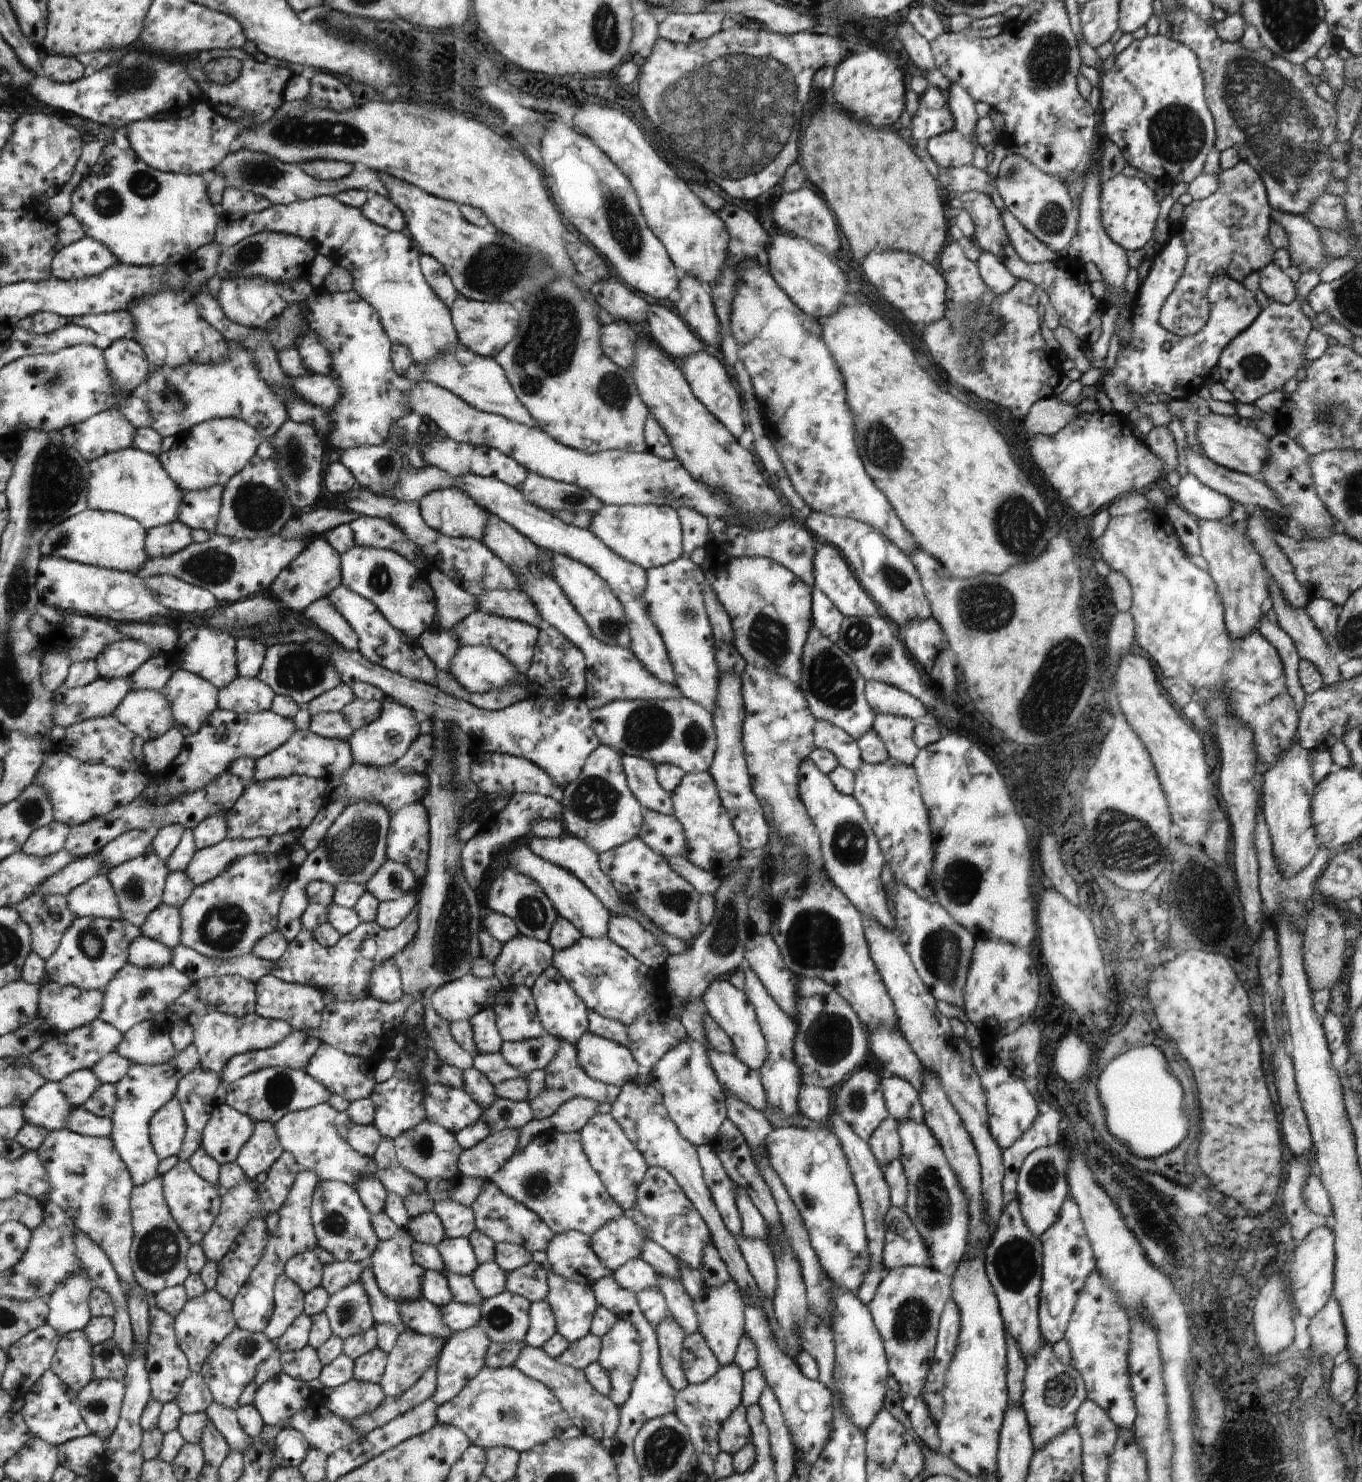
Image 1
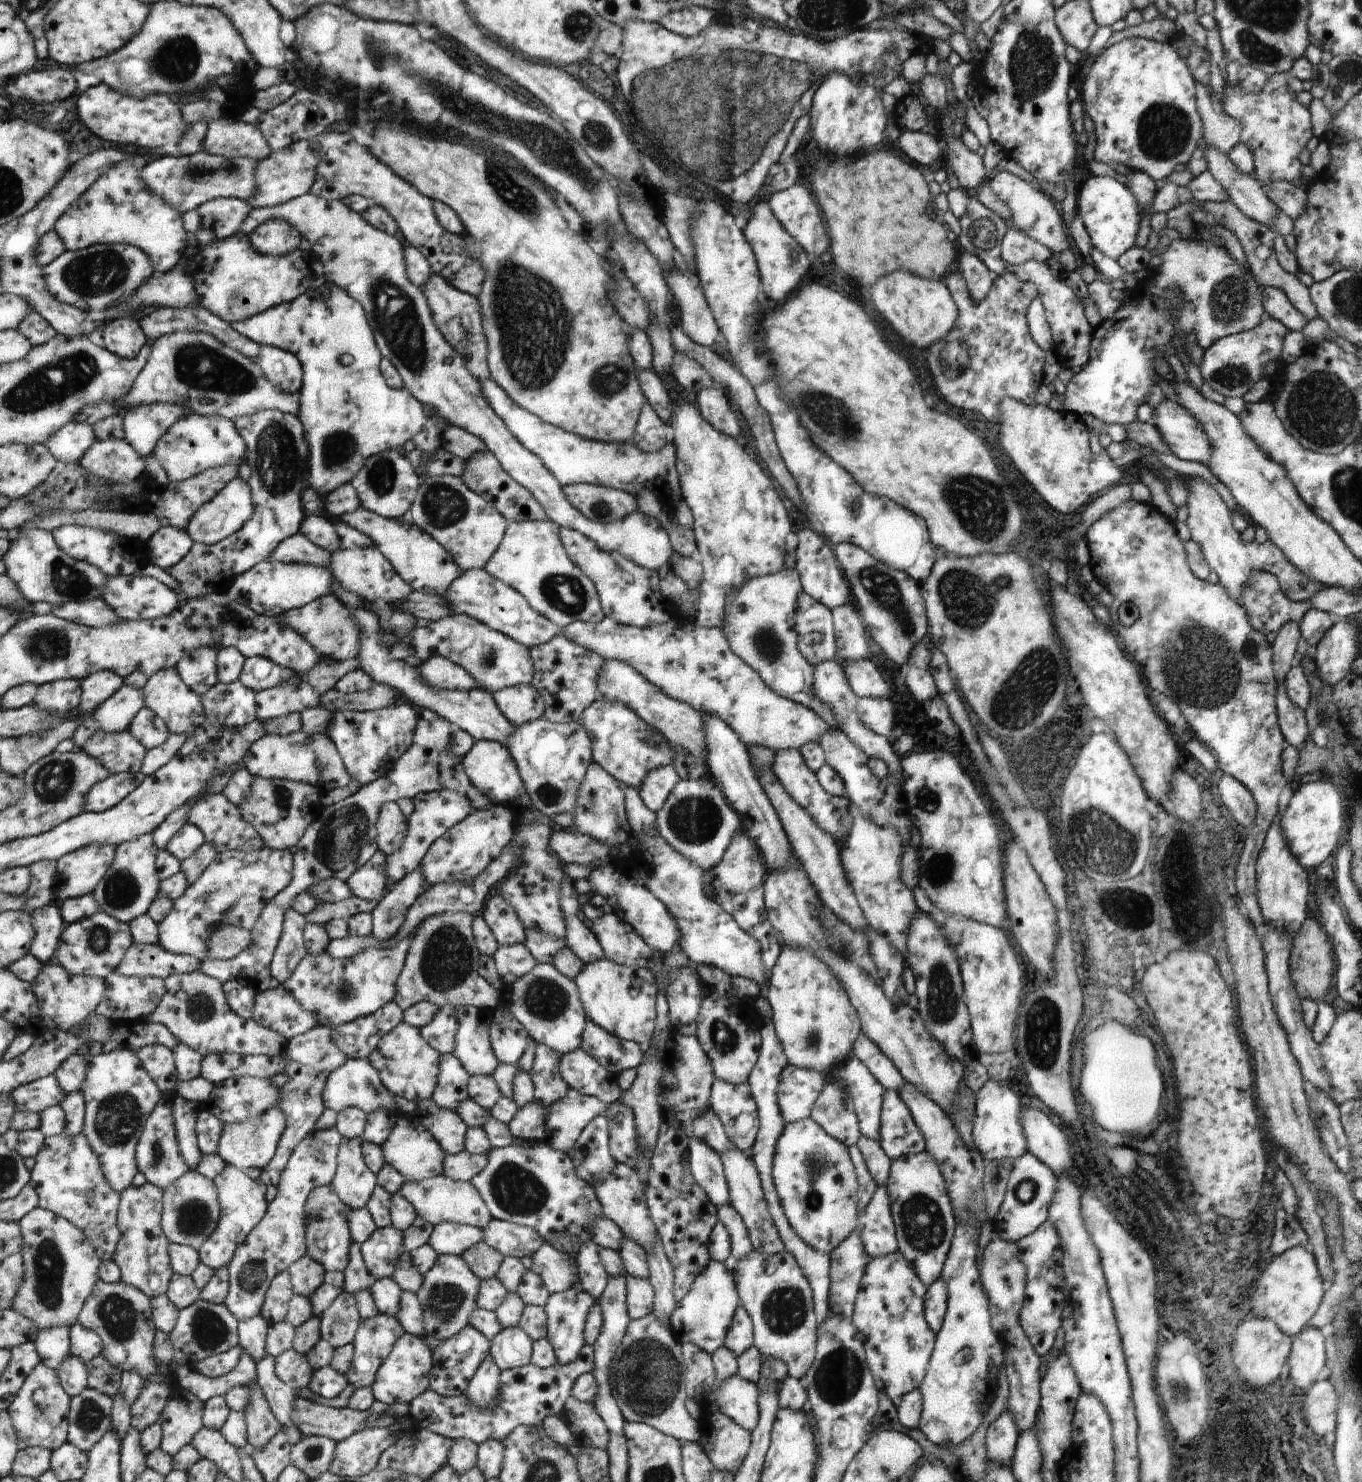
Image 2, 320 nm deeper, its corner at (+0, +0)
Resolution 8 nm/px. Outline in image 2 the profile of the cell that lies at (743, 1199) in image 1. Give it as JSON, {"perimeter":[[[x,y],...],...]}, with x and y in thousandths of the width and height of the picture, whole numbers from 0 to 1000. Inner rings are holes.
{"perimeter":[[[506,767],[506,787],[525,814],[536,812],[535,798],[528,779],[511,767]]]}

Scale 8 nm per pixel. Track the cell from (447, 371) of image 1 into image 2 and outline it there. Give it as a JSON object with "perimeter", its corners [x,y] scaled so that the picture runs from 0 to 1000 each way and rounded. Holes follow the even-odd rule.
{"perimeter":[[[360,255],[352,258],[356,269],[362,275],[363,278],[374,288],[374,291],[389,305],[394,306],[400,312],[400,315],[410,323],[412,327],[430,326],[454,330],[468,335],[468,333],[477,330],[486,338],[493,338],[500,333],[500,326],[497,318],[497,303],[495,300],[489,299],[484,304],[474,305],[468,302],[465,298],[445,299],[444,298],[432,297],[430,295],[416,291],[399,284],[397,281],[388,278],[378,271],[371,262]]]}

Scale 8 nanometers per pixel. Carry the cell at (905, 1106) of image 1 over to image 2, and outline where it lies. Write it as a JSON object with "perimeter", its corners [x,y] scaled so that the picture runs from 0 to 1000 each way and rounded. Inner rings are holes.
{"perimeter":[[[651,735],[647,748],[646,772],[654,783],[679,776],[678,767],[659,737]]]}

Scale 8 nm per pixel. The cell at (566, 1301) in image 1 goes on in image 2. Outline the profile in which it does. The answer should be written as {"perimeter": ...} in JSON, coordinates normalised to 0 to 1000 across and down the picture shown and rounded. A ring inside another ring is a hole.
{"perimeter":[[[421,868],[410,872],[405,872],[400,880],[402,888],[402,904],[408,910],[409,919],[417,920],[421,919],[430,908],[429,897],[432,883],[438,879],[437,876],[429,870]]]}

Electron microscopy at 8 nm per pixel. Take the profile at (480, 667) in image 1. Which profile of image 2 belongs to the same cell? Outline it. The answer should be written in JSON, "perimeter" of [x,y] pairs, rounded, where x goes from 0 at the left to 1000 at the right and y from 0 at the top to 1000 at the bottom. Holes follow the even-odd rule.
{"perimeter":[[[318,443],[306,450],[309,457],[319,465],[346,466],[349,460],[338,449],[324,443]]]}

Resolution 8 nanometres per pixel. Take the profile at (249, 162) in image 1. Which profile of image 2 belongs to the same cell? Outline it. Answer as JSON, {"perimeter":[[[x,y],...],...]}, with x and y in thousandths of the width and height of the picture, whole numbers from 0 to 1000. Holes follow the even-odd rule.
{"perimeter":[[[148,101],[146,103],[134,106],[119,105],[107,109],[104,115],[104,121],[106,126],[127,139],[134,145],[142,142],[154,134],[172,133],[182,136],[188,130],[189,121],[187,113],[189,109],[182,106],[167,107],[162,105],[155,105]]]}

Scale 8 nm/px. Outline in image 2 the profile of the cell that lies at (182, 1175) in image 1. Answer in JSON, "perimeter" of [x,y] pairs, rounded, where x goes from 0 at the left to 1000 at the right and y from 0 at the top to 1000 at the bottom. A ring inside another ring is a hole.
{"perimeter":[[[143,789],[137,791],[129,798],[120,803],[119,814],[118,828],[124,838],[143,843],[146,843],[159,830],[162,818],[157,797]]]}

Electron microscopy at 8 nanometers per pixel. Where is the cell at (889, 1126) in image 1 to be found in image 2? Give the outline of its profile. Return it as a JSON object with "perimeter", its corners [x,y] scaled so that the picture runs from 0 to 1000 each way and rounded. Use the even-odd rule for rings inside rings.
{"perimeter":[[[630,713],[621,715],[615,721],[612,725],[625,741],[632,765],[645,770],[650,733]]]}

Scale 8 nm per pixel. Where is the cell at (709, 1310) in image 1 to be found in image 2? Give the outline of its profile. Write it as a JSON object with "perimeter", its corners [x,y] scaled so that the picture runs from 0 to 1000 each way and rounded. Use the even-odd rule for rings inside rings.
{"perimeter":[[[523,851],[512,861],[508,870],[497,879],[496,883],[492,886],[493,896],[501,906],[511,908],[513,910],[523,914],[532,907],[535,895],[538,892],[543,879],[540,863],[536,856],[529,852]]]}

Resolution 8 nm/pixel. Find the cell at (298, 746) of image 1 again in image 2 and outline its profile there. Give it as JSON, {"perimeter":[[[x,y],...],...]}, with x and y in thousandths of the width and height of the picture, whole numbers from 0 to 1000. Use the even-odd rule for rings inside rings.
{"perimeter":[[[220,493],[210,497],[195,495],[184,502],[178,513],[180,518],[186,524],[226,528],[233,530],[236,535],[254,530],[258,525],[247,503],[239,495],[228,496]]]}

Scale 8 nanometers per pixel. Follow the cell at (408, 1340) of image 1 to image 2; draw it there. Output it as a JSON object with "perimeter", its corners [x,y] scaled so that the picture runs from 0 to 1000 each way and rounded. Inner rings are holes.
{"perimeter":[[[297,899],[297,901],[289,906],[286,916],[280,920],[277,924],[276,930],[272,935],[276,945],[284,948],[302,946],[307,941],[310,941],[315,937],[315,933],[317,933],[318,922],[318,912],[315,908],[309,902]]]}

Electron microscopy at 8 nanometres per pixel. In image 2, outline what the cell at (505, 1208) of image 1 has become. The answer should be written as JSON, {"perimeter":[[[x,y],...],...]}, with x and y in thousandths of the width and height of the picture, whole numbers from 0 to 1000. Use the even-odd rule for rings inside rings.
{"perimeter":[[[361,823],[355,829],[355,837],[369,848],[391,848],[401,838],[391,829]]]}

